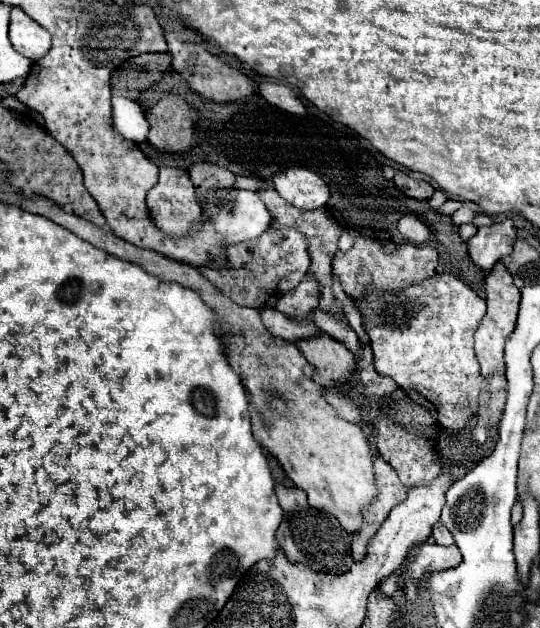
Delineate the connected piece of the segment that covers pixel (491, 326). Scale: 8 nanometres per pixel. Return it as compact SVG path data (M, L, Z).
M498 263L488 273L488 277L486 277L488 311L486 311L482 323L476 331L476 357L478 357L478 363L480 363L482 377L486 377L486 379L492 377L492 375L504 375L504 343L506 343L508 335L516 329L520 294L520 290L514 285L512 275L508 275L508 271L502 263Z

